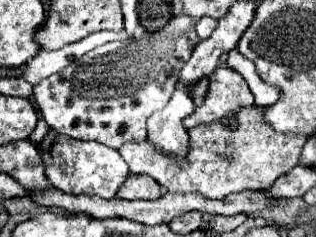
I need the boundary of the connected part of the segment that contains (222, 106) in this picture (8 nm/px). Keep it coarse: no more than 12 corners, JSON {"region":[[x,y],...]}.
{"region":[[221,66],[203,104],[183,120],[187,130],[231,126],[253,94],[241,74]]}

